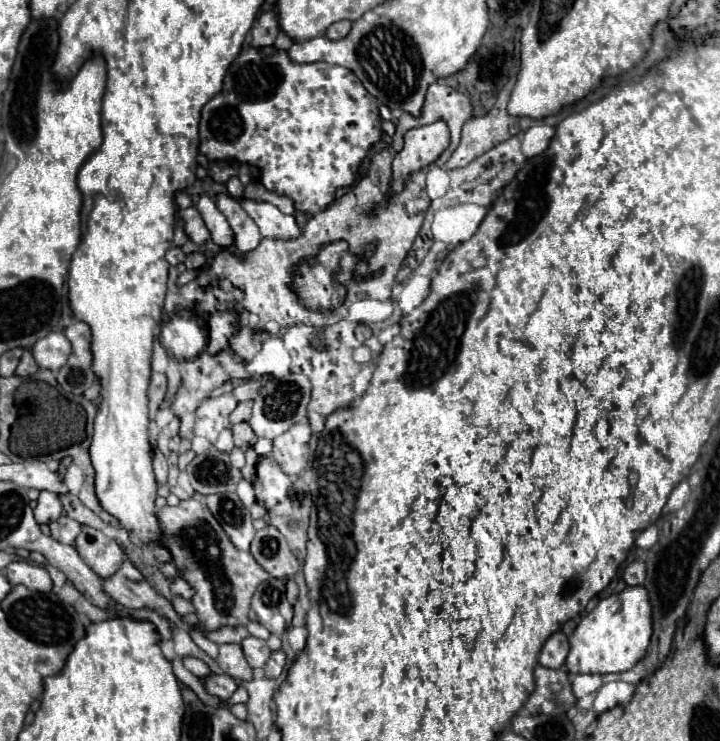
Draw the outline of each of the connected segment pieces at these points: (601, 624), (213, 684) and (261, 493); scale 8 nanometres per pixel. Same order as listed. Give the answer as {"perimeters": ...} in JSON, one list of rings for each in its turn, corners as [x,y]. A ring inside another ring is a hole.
{"perimeters":[[[[626,587],[622,593],[600,599],[570,635],[566,667],[570,673],[620,673],[632,669],[646,653],[652,637],[652,605],[646,587]]],[[[210,675],[206,679],[202,679],[206,691],[214,697],[220,697],[222,701],[228,701],[232,697],[232,693],[238,689],[236,681],[228,675]]],[[[262,457],[256,465],[256,477],[252,485],[256,491],[256,499],[270,509],[282,497],[286,497],[292,481],[272,457]]]]}

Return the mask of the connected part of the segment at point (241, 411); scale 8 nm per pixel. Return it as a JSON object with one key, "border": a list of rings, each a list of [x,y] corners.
{"border":[[[244,401],[244,403],[238,403],[238,407],[232,411],[230,421],[232,421],[232,423],[250,421],[250,415],[252,415],[252,403],[250,403],[250,401]]]}

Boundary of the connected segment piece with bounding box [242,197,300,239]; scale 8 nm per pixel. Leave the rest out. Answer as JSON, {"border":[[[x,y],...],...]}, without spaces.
{"border":[[[242,199],[244,211],[254,219],[258,225],[260,233],[264,237],[274,237],[274,239],[292,239],[300,235],[300,229],[294,221],[294,215],[284,215],[276,205],[266,203],[266,201],[252,201],[252,199]]]}

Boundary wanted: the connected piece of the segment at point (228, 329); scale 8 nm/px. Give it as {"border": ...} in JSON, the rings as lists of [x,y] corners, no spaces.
{"border":[[[218,311],[212,313],[210,321],[208,321],[208,351],[212,355],[216,355],[218,351],[228,347],[228,339],[232,337],[232,333],[240,327],[240,319],[236,313],[232,311]]]}

